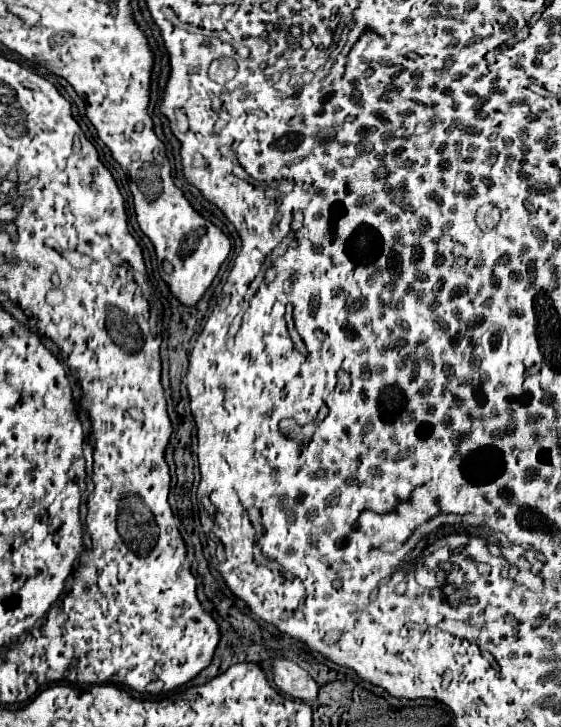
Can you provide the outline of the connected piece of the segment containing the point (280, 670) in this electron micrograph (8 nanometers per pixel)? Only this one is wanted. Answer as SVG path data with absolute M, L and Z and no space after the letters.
M275 656L271 666L273 666L273 682L277 684L281 692L299 700L307 700L307 702L317 698L319 686L301 666L297 666L295 662L283 656Z

